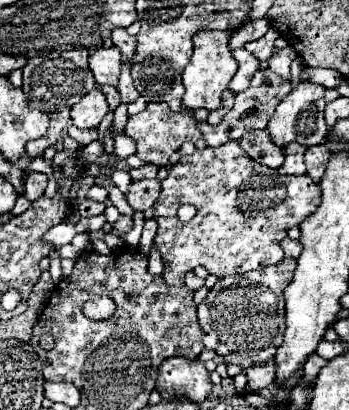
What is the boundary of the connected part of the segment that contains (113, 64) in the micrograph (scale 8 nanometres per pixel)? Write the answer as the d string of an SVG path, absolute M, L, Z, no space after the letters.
M116 46L112 48L96 48L90 54L90 70L94 74L94 80L98 86L110 84L116 86L120 78L120 50Z

